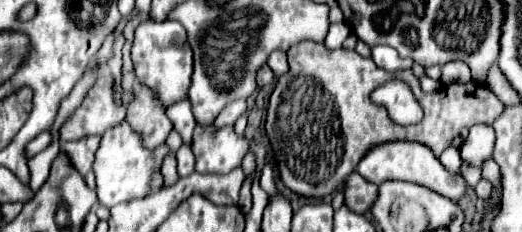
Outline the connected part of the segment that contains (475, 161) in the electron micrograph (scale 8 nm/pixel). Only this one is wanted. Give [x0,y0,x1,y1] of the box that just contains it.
[459,125,495,167]

